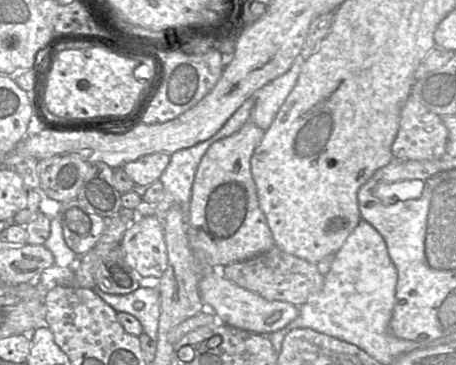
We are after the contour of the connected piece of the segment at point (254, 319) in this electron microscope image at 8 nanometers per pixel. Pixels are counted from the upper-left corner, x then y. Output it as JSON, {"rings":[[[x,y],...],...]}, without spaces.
{"rings":[[[220,269],[201,277],[199,292],[204,305],[212,311],[219,322],[253,333],[268,335],[286,327],[299,314],[299,307],[283,301],[267,300],[225,278]]]}

